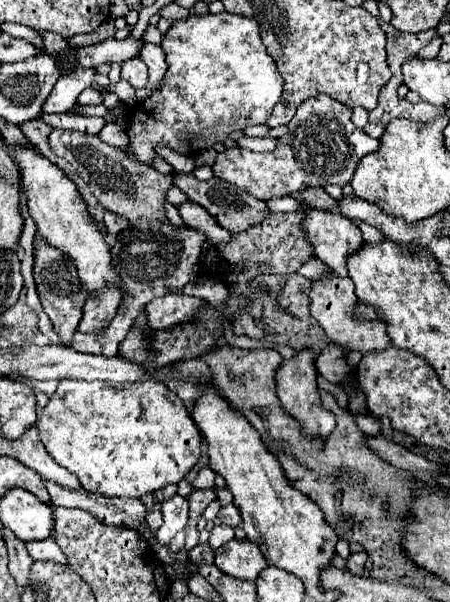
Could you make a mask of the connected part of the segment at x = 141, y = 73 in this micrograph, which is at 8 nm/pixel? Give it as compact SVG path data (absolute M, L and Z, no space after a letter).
M137 58L137 60L127 60L121 68L121 78L127 80L135 90L145 88L147 84L147 66Z

